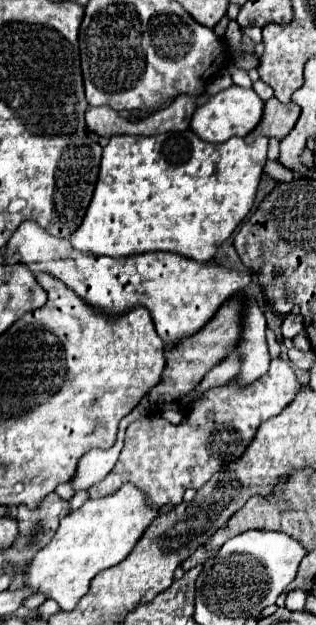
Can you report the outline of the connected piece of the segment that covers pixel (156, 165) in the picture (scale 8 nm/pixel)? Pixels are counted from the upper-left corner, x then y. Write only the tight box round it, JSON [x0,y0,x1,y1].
[70,130,268,262]

